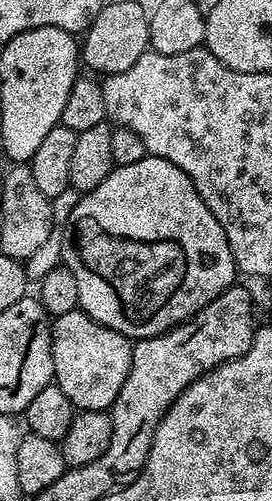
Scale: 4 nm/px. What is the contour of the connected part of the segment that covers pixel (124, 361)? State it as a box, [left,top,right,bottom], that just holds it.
[52,310,133,411]

